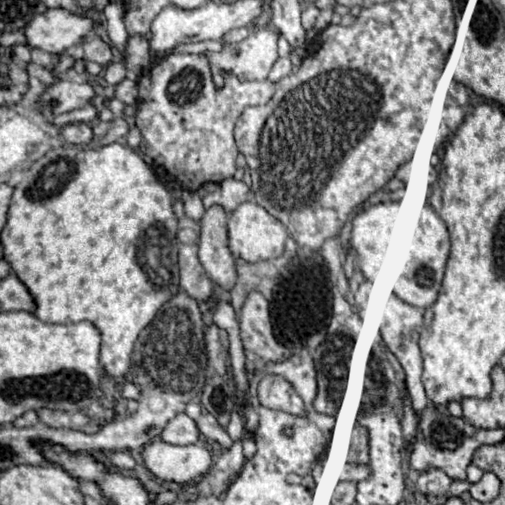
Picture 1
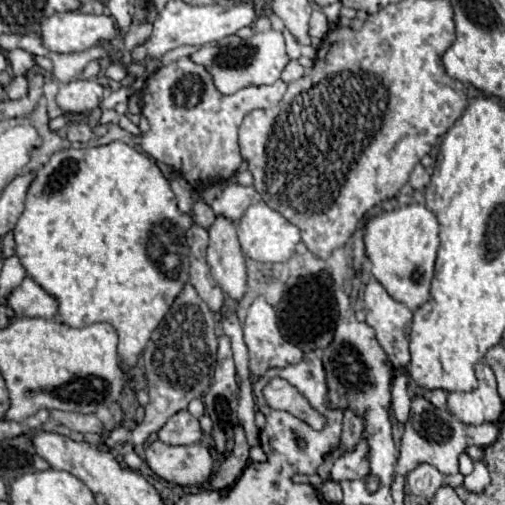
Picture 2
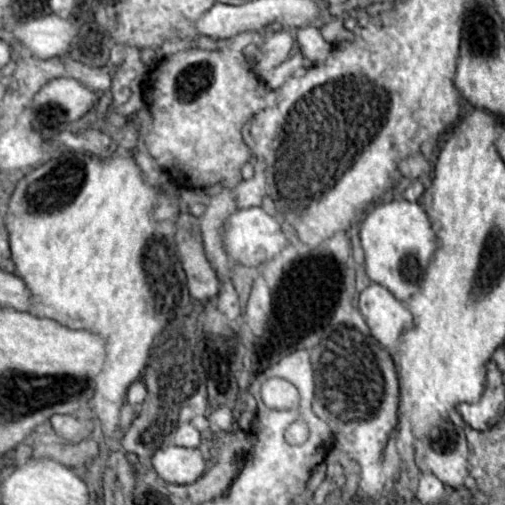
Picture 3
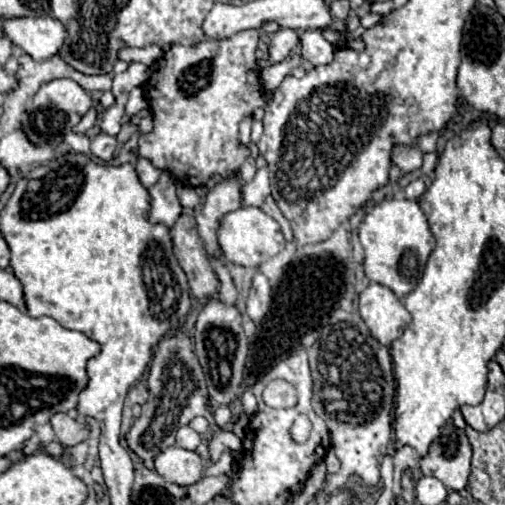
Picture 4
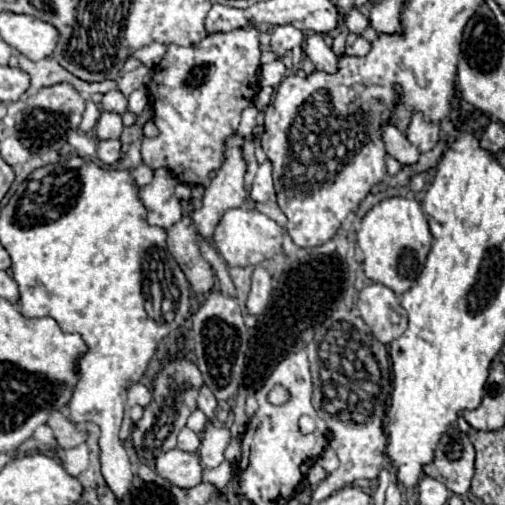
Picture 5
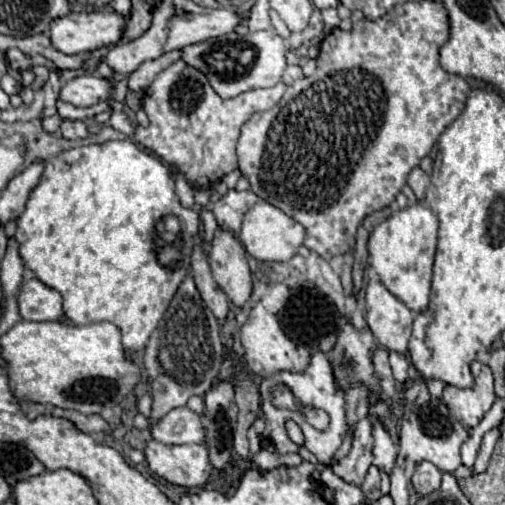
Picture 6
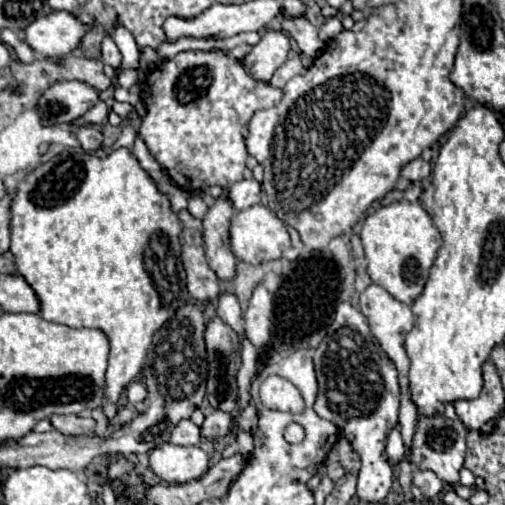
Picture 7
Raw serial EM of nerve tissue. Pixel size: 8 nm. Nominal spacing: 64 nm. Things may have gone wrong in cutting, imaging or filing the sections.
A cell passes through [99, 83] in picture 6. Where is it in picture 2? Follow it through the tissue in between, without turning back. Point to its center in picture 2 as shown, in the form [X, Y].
[82, 97]

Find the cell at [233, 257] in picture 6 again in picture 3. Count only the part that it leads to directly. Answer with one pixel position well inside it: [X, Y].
[224, 203]

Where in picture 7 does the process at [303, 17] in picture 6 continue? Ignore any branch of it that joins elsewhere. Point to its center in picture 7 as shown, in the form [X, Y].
[306, 35]

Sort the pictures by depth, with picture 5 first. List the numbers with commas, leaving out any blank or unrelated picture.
5, 4, 3, 7, 1, 2, 6

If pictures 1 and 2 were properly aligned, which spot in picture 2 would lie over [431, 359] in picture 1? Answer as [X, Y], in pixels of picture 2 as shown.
[420, 356]

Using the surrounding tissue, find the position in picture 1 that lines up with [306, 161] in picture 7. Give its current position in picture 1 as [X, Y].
[294, 158]

